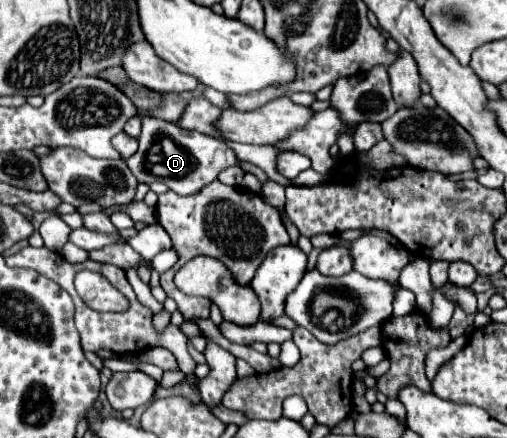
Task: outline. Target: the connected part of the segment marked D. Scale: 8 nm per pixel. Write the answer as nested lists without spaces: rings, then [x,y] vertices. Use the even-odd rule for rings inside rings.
[[[142,117],[142,135],[138,141],[140,147],[136,155],[126,159],[138,183],[150,185],[154,181],[160,181],[168,185],[168,189],[176,191],[178,195],[192,195],[200,191],[204,185],[212,183],[222,169],[228,167],[228,161],[236,159],[234,151],[230,151],[224,143],[204,133],[180,129],[174,123],[154,119],[154,117]]]

